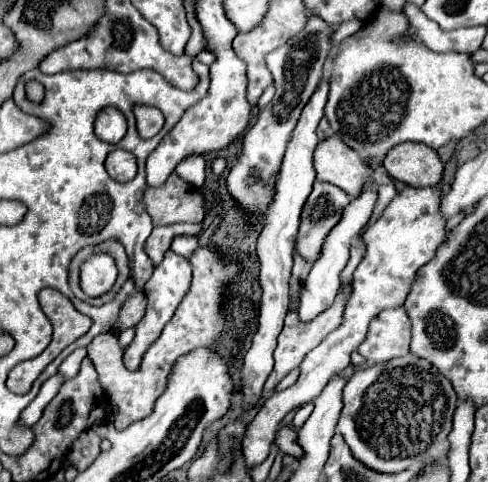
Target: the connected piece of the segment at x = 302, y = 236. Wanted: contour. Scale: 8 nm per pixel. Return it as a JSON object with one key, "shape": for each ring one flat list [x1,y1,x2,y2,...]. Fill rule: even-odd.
{"shape":[[315,181,313,191,303,207,301,229,297,237,297,251,305,259,309,261,317,259,323,239,339,221,347,205,349,205,347,193,341,193,341,189,337,189,335,185]]}

